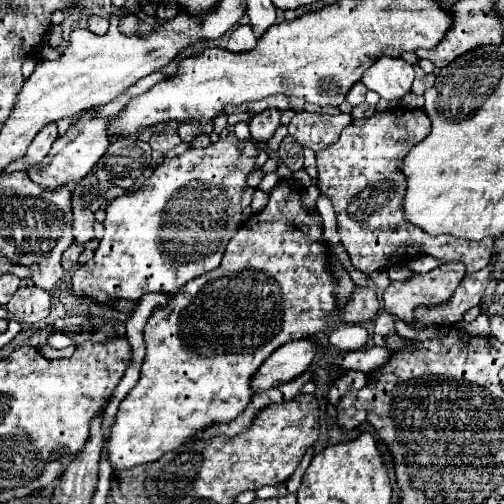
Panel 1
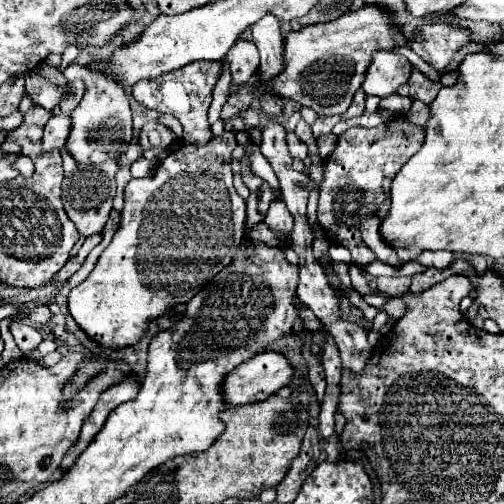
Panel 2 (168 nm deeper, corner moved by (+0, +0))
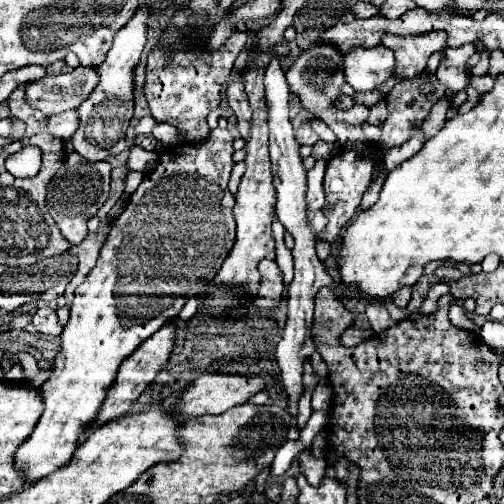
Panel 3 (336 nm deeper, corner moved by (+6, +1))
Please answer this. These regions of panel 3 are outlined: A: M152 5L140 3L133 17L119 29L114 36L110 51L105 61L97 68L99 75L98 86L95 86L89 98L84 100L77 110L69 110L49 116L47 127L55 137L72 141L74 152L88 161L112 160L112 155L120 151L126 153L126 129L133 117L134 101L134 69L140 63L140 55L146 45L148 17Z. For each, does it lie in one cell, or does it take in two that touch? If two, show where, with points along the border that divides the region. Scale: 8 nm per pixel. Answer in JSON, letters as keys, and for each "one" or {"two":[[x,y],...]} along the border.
{"A":{"two":[[77,110],[78,126],[71,139]]}}

